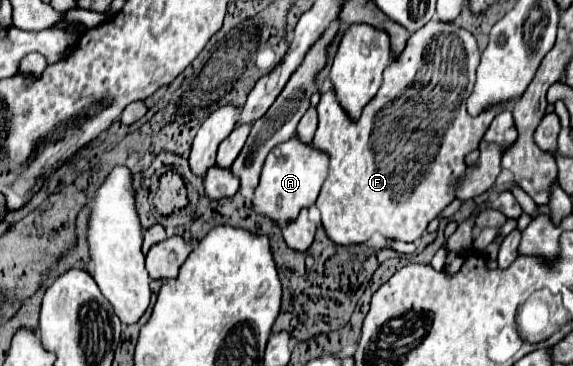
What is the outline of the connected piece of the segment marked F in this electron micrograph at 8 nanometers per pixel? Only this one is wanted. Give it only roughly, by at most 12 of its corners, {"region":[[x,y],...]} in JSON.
{"region":[[428,22],[358,122],[322,94],[316,200],[334,244],[416,242],[494,106],[480,52]]}

